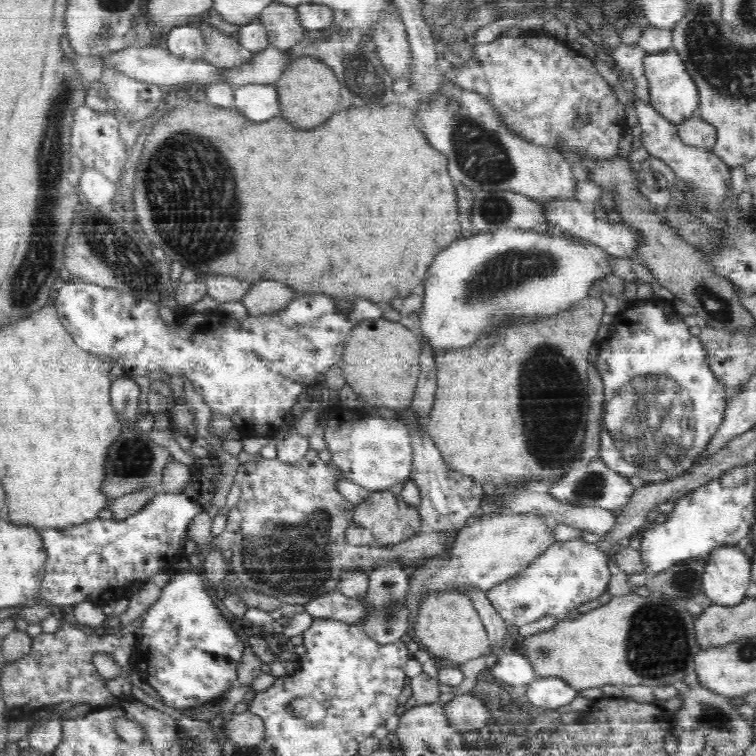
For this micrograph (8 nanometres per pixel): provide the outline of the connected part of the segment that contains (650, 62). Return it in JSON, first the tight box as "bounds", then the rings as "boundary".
{"bounds":[643,49,700,125],"boundary":[[[670,49],[659,53],[647,53],[643,59],[643,68],[649,83],[650,103],[656,111],[675,125],[696,116],[700,104],[700,91],[692,76],[686,71],[678,52]]]}

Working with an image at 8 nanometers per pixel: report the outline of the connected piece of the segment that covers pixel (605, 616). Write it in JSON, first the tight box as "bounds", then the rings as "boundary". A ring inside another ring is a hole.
{"bounds":[516,591,700,691],"boundary":[[[644,591],[631,592],[630,594],[621,595],[619,597],[612,597],[608,603],[586,614],[581,614],[578,618],[574,618],[574,620],[565,619],[564,621],[559,621],[551,630],[548,630],[548,632],[541,632],[521,638],[520,643],[523,642],[521,646],[523,649],[516,650],[522,652],[523,656],[530,661],[538,677],[560,677],[578,691],[587,688],[601,687],[605,684],[614,684],[617,686],[618,684],[622,684],[622,686],[636,686],[640,684],[640,686],[650,686],[650,688],[654,689],[656,686],[660,685],[674,685],[678,680],[684,680],[684,676],[686,676],[688,672],[694,670],[694,659],[697,656],[697,652],[700,651],[698,641],[695,640],[694,618],[696,618],[696,616],[692,616],[686,608],[678,606],[674,600],[670,600],[670,598],[666,598],[666,596],[660,596],[660,594],[654,596],[654,594]]]}

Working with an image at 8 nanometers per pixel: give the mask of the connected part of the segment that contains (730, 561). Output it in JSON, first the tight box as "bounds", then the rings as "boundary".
{"bounds":[701,545,752,605],"boundary":[[[736,545],[722,546],[707,558],[701,578],[702,592],[714,605],[740,605],[750,586],[752,558]]]}

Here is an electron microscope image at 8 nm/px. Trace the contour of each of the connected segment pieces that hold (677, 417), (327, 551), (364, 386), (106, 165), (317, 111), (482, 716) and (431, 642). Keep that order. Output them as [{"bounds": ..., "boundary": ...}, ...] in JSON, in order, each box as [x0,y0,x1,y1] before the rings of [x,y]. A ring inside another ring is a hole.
[{"bounds":[594,297,728,483],"boundary":[[[660,297],[637,301],[616,314],[612,324],[614,332],[599,342],[599,353],[594,362],[603,382],[604,428],[611,435],[610,440],[602,440],[601,459],[622,476],[636,476],[646,483],[678,477],[692,468],[722,424],[728,400],[726,388],[713,374],[700,337],[690,333],[672,301]]]},{"bounds":[208,450,451,604],"boundary":[[[308,450],[295,465],[279,459],[261,458],[257,462],[246,462],[237,468],[234,483],[242,489],[242,496],[227,516],[226,528],[218,536],[211,537],[208,546],[232,552],[232,566],[236,578],[242,586],[262,594],[280,599],[282,604],[306,604],[319,595],[336,591],[344,573],[358,571],[369,574],[377,566],[388,562],[398,562],[408,567],[423,560],[438,558],[451,546],[451,538],[446,531],[425,529],[409,540],[392,547],[377,545],[353,546],[342,540],[342,518],[353,518],[356,505],[339,492],[341,476],[333,470],[324,454]]]},{"bounds":[338,318,421,417],"boundary":[[[384,318],[364,321],[346,337],[346,344],[338,363],[342,369],[342,376],[346,378],[346,384],[352,387],[365,404],[392,408],[401,417],[406,413],[402,408],[408,408],[417,389],[416,384],[421,372],[421,367],[418,366],[418,360],[421,360],[421,346],[419,334],[408,329],[404,321],[390,321]]]},{"bounds":[71,104,130,184],"boundary":[[[85,104],[74,111],[73,128],[71,130],[71,150],[81,160],[84,167],[100,171],[108,180],[119,184],[122,168],[128,160],[130,152],[126,151],[120,135],[120,121],[116,115],[105,111],[92,110]]]},{"bounds":[274,56,340,130],"boundary":[[[302,56],[294,58],[274,85],[278,92],[279,107],[282,110],[280,116],[284,116],[290,124],[298,128],[310,130],[314,126],[320,126],[322,122],[326,122],[326,118],[330,118],[336,112],[334,108],[338,108],[340,84],[335,73],[322,63],[320,58]],[[290,96],[300,96],[300,98],[290,98]]]},{"bounds":[443,694,490,732],"boundary":[[[457,694],[451,701],[443,704],[443,714],[450,728],[458,732],[478,731],[490,723],[490,709],[478,695]]]},{"bounds":[414,589,489,665],"boundary":[[[431,589],[423,596],[418,607],[420,612],[414,624],[415,640],[428,648],[433,658],[450,660],[459,665],[482,656],[488,650],[489,635],[466,593],[453,589]]]}]

